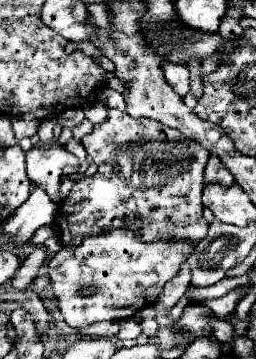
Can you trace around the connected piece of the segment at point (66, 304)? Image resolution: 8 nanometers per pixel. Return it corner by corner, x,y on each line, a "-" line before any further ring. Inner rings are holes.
105,230
97,238
85,238
81,246
63,246
63,250
57,252
47,264
57,308
61,310
63,320
79,330
101,320
127,320
135,316
137,310
155,304
165,282
179,272
179,266
189,252
191,244
175,244
175,240
145,244
131,230
-
87,286
93,286
93,292
83,292

